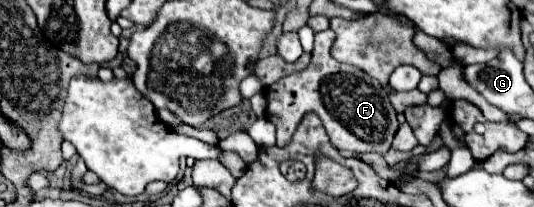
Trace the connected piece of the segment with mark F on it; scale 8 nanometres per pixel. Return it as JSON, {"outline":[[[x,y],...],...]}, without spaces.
{"outline":[[[332,29],[316,33],[310,65],[303,71],[286,75],[280,81],[264,87],[268,101],[266,119],[276,125],[276,145],[286,147],[292,141],[292,135],[296,133],[304,115],[316,113],[324,123],[330,143],[338,151],[384,155],[390,149],[392,137],[398,129],[396,111],[388,101],[388,93],[376,79],[368,77],[364,71],[352,65],[342,65],[330,57],[334,37],[336,35]]]}

